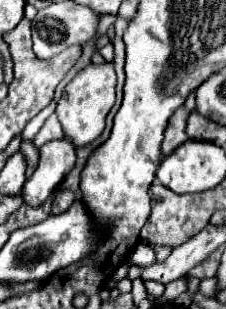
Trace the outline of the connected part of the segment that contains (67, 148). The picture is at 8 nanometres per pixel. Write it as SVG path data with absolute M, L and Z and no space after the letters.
M53 140L41 146L39 166L23 186L23 204L39 208L47 198L53 196L55 188L65 180L69 170L75 166L75 148L69 140Z

